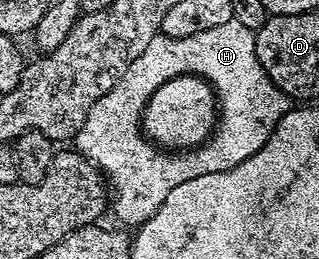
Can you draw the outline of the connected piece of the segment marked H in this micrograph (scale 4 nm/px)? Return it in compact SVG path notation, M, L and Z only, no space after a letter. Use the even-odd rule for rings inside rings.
M231 18L225 21L225 25L217 25L217 29L205 29L205 33L193 33L193 37L174 39L162 33L155 35L153 41L149 41L145 53L141 53L137 61L127 66L117 85L113 85L113 89L109 89L105 97L101 97L87 110L85 121L75 134L73 147L103 172L108 184L113 188L113 211L115 207L116 217L121 222L128 223L123 225L135 229L140 223L153 217L157 209L161 209L161 201L165 201L165 197L169 197L169 192L177 189L177 185L184 181L193 181L193 177L210 179L217 173L225 173L241 165L241 161L253 157L253 153L257 153L261 145L269 141L281 117L285 117L285 113L290 111L292 106L292 100L288 99L285 93L281 93L281 89L277 89L273 81L269 81L269 73L265 73L261 61L257 59L255 32L245 29L241 21ZM178 75L200 75L214 87L217 100L217 122L211 138L189 151L160 149L141 134L143 106L150 101L151 94L158 87Z

